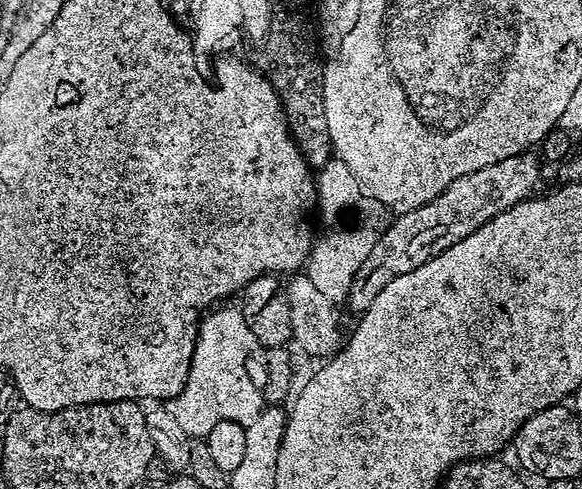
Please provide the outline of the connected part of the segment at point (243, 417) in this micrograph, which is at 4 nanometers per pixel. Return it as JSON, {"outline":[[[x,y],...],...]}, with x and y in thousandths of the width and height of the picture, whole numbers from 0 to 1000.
{"outline":[[[376,624],[351,642],[342,665],[342,687],[335,699],[332,738],[318,796],[292,826],[297,853],[330,894],[354,894],[369,869],[381,863],[407,861],[430,869],[455,830],[447,785],[438,783],[424,740],[431,734],[431,716],[442,703],[428,656],[421,656],[409,626]]]}

